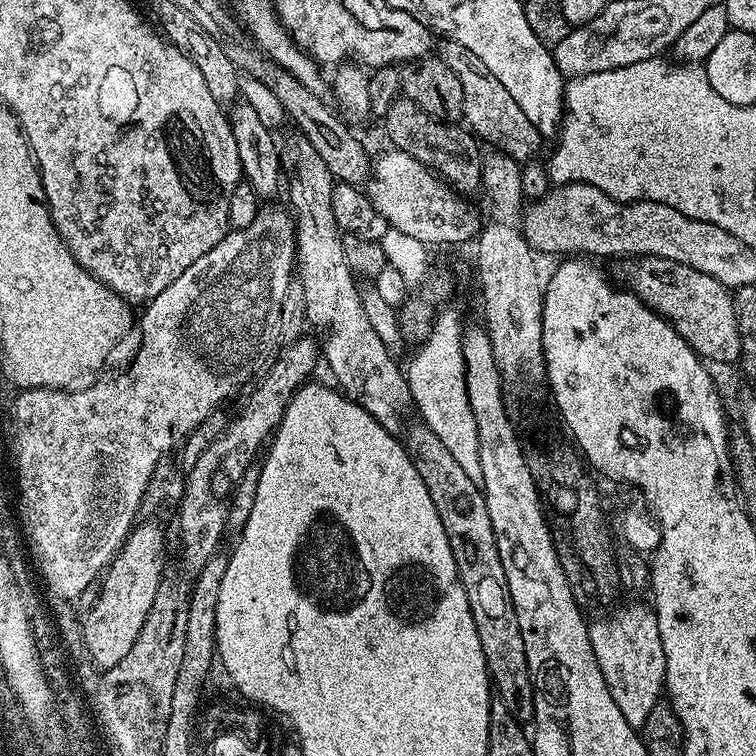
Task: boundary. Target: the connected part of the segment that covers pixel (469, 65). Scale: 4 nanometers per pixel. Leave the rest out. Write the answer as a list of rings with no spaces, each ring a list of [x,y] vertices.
[[[444,40],[441,45],[438,48],[440,59],[446,62],[446,66],[450,66],[450,70],[454,70],[454,74],[458,74],[458,82],[462,84],[463,123],[481,141],[493,140],[496,143],[493,145],[510,159],[517,162],[531,161],[535,157],[532,155],[542,144],[542,137],[538,130],[534,130],[534,126],[530,126],[526,114],[522,114],[518,107],[518,102],[510,98],[506,86],[502,86],[502,82],[498,82],[498,78],[494,78],[494,74],[490,74],[490,70],[486,70],[486,66],[482,66],[482,62],[478,62],[478,58],[470,54],[470,50],[466,50],[466,46],[458,46],[458,42],[453,40]]]

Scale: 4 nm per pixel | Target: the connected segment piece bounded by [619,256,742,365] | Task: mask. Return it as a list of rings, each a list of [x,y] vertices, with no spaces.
[[[633,256],[621,259],[619,264],[620,276],[625,280],[621,281],[650,311],[668,320],[701,360],[713,365],[735,365],[739,361],[742,342],[732,301],[733,293],[724,288],[722,282],[710,278],[710,274],[702,274],[702,270],[694,270],[694,266],[670,262],[670,258]]]

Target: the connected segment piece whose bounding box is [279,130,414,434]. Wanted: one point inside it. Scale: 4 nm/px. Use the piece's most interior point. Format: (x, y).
(365, 371)

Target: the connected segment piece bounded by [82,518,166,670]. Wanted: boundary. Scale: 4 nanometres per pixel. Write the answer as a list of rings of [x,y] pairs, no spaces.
[[[148,518],[143,522],[133,527],[113,558],[98,590],[100,604],[96,605],[90,623],[82,631],[83,651],[91,656],[100,670],[116,666],[122,658],[126,658],[126,654],[130,654],[138,634],[142,634],[146,614],[150,614],[150,608],[154,606],[154,594],[158,594],[160,577],[166,572],[164,532],[155,524],[155,519]]]

